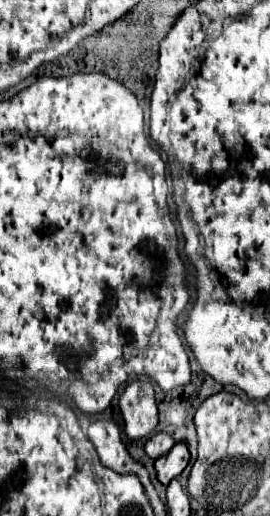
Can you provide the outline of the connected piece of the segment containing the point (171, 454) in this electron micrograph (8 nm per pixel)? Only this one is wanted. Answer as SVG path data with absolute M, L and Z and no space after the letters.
M176 443L166 455L158 457L154 463L156 473L158 473L158 481L162 485L168 485L174 477L178 477L184 471L188 461L190 461L188 447L184 443Z

